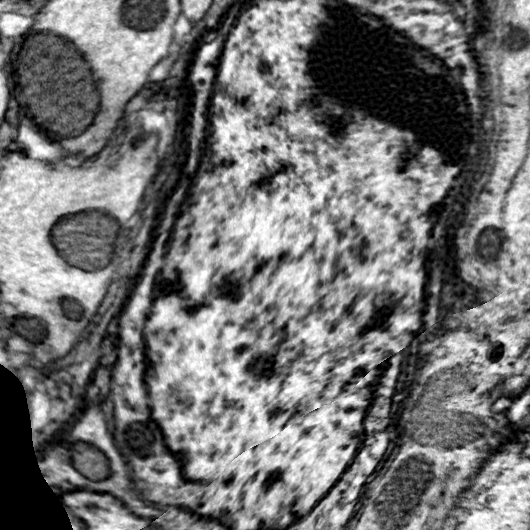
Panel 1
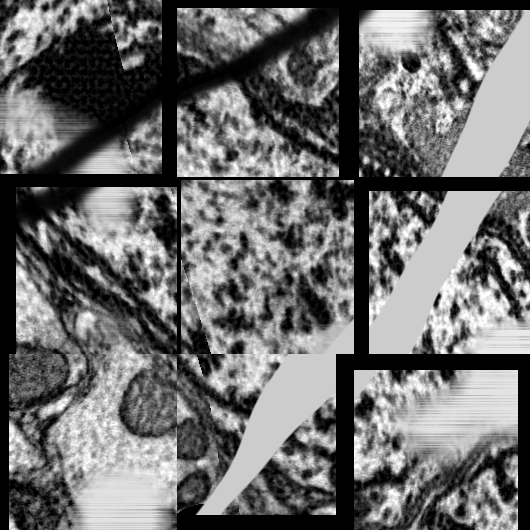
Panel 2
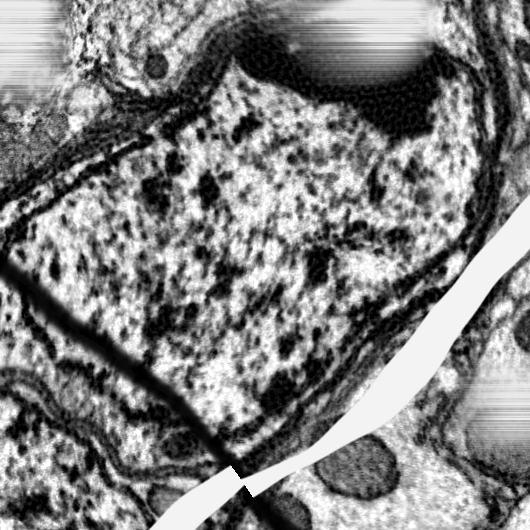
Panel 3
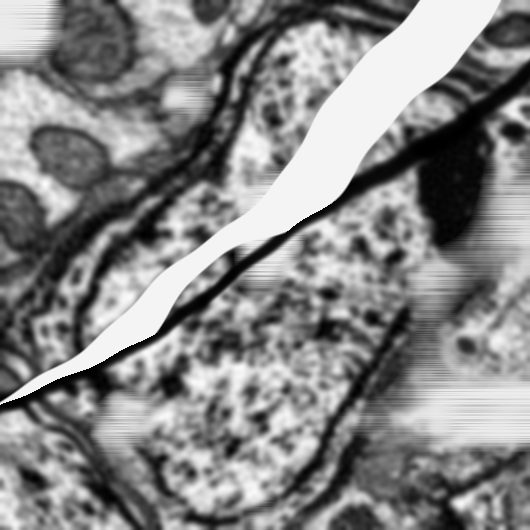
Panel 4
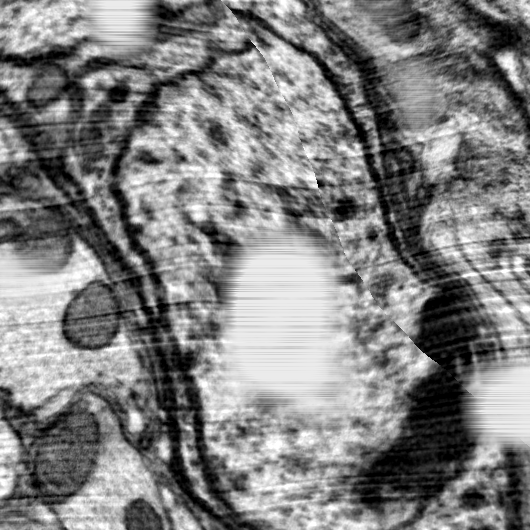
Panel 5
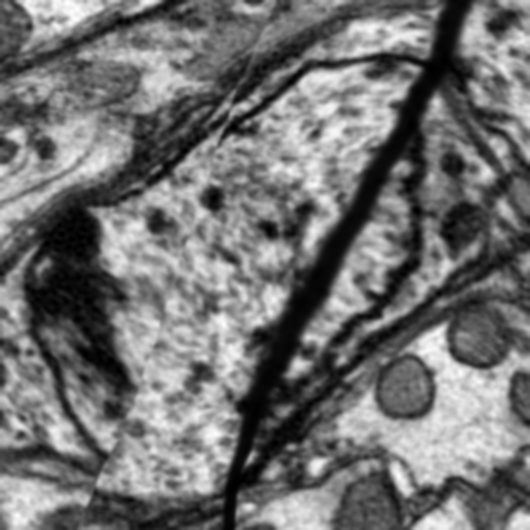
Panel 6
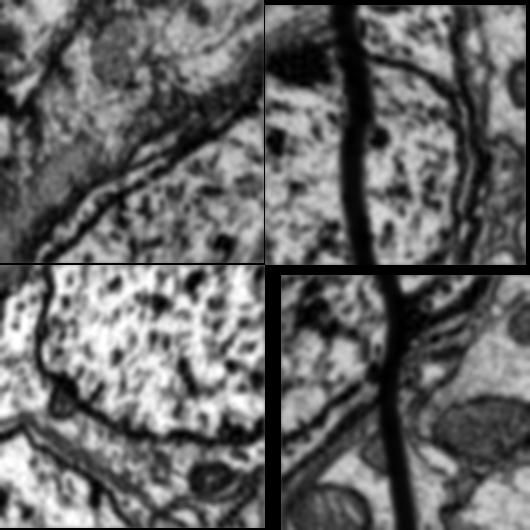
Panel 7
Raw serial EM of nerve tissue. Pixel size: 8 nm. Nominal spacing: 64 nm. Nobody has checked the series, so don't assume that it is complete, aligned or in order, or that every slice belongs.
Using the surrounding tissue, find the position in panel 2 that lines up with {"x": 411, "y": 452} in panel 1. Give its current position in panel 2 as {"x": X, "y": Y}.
{"x": 523, "y": 219}

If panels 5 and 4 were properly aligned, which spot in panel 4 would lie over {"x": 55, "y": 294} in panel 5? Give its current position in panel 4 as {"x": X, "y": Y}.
{"x": 22, "y": 163}

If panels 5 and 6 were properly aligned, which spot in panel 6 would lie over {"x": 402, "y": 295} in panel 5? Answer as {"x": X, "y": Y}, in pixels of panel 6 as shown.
{"x": 130, "y": 224}

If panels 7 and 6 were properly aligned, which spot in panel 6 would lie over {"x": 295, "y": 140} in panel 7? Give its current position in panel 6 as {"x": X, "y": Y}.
{"x": 157, "y": 242}

